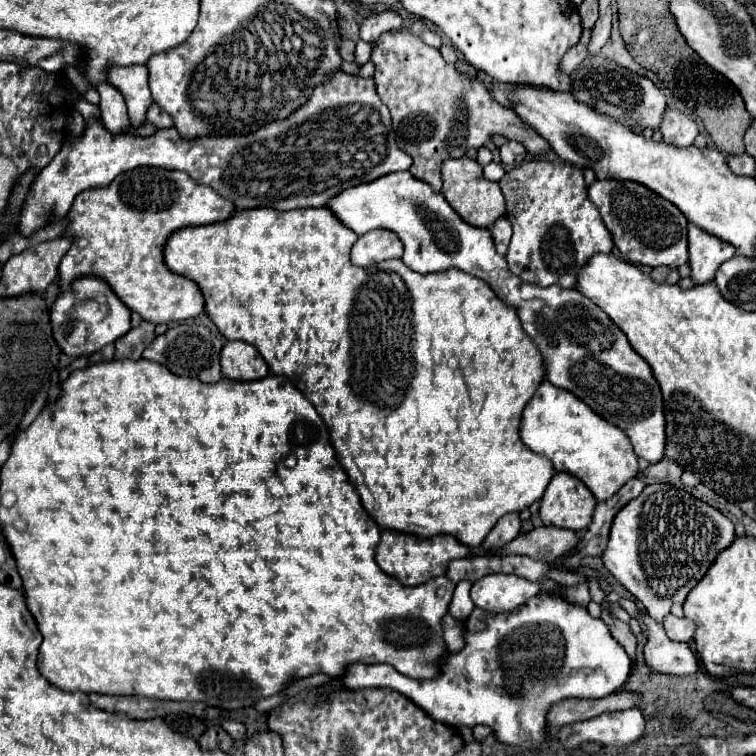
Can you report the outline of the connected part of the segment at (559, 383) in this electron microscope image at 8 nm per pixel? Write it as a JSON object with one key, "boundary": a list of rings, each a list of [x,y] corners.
{"boundary":[[[410,171],[384,175],[384,179],[340,191],[326,203],[326,207],[358,236],[376,228],[394,231],[404,243],[402,261],[418,273],[436,273],[456,267],[488,281],[504,303],[516,307],[522,329],[544,355],[546,379],[552,385],[574,393],[600,417],[618,425],[630,437],[638,457],[650,463],[658,463],[664,457],[664,403],[650,365],[630,347],[626,335],[612,323],[612,319],[580,291],[562,289],[560,285],[540,287],[512,275],[506,257],[496,253],[490,231],[464,223],[442,193],[434,191],[428,183],[414,179]]]}

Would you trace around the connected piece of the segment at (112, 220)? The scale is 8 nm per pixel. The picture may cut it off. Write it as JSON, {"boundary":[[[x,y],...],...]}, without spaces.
{"boundary":[[[136,167],[120,173],[110,185],[90,189],[88,195],[78,195],[70,213],[70,227],[66,233],[73,237],[70,251],[62,257],[60,263],[60,287],[68,289],[72,279],[82,275],[96,275],[108,281],[120,301],[128,305],[128,309],[136,311],[142,319],[150,323],[172,323],[196,317],[204,311],[204,295],[200,287],[184,277],[168,271],[164,263],[164,243],[168,237],[184,227],[222,223],[232,217],[234,203],[216,195],[212,187],[204,187],[192,179],[184,171],[166,171],[162,167]]]}

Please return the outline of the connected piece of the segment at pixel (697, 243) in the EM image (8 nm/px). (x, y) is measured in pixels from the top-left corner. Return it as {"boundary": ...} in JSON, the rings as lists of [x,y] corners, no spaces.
{"boundary":[[[692,223],[688,225],[688,247],[690,247],[692,279],[698,285],[712,281],[720,263],[732,259],[736,253],[736,249],[730,243],[722,241],[716,235],[706,233],[704,229]]]}

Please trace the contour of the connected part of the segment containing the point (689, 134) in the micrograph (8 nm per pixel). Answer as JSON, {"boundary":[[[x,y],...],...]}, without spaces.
{"boundary":[[[666,107],[660,131],[664,135],[664,141],[674,143],[678,147],[688,147],[694,143],[694,137],[698,135],[698,125],[682,111],[674,107]]]}

